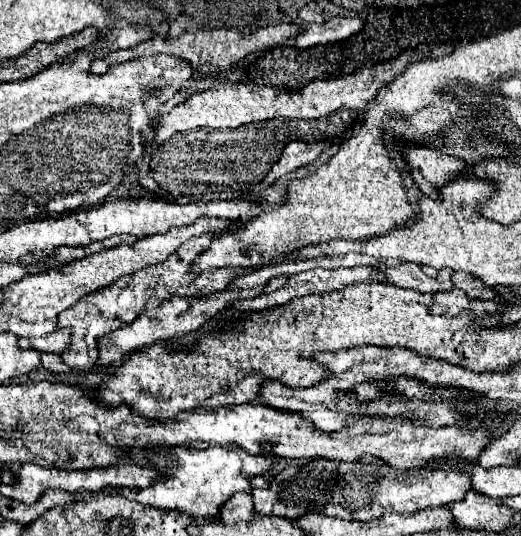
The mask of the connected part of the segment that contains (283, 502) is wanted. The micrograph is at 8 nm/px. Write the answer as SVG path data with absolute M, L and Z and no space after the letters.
M314 459L306 465L288 465L280 471L268 489L254 489L254 513L260 517L286 517L286 515L304 515L330 499L332 485L336 483L334 469L338 467L336 461L328 459Z

